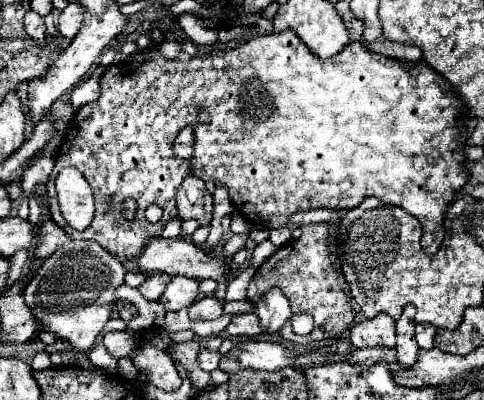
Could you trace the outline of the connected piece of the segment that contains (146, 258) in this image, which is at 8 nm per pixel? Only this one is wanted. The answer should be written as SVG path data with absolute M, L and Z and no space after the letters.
M149 237L143 251L133 259L133 263L137 265L139 271L143 273L167 273L167 275L185 275L185 277L193 277L193 279L215 279L219 283L217 287L217 299L223 303L223 293L225 293L225 279L227 279L227 269L225 269L225 261L219 257L213 257L209 253L205 253L201 247L193 245L191 239L163 239L163 237Z

